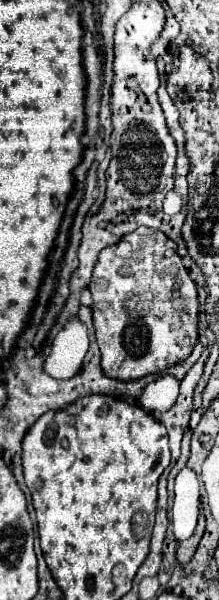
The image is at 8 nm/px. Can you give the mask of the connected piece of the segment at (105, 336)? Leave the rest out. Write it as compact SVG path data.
M140 227L124 237L120 243L106 247L92 273L92 317L96 327L96 339L102 353L102 371L106 377L134 381L146 375L160 373L190 357L198 341L198 291L190 279L182 257L176 253L176 243L170 241L162 231Z

